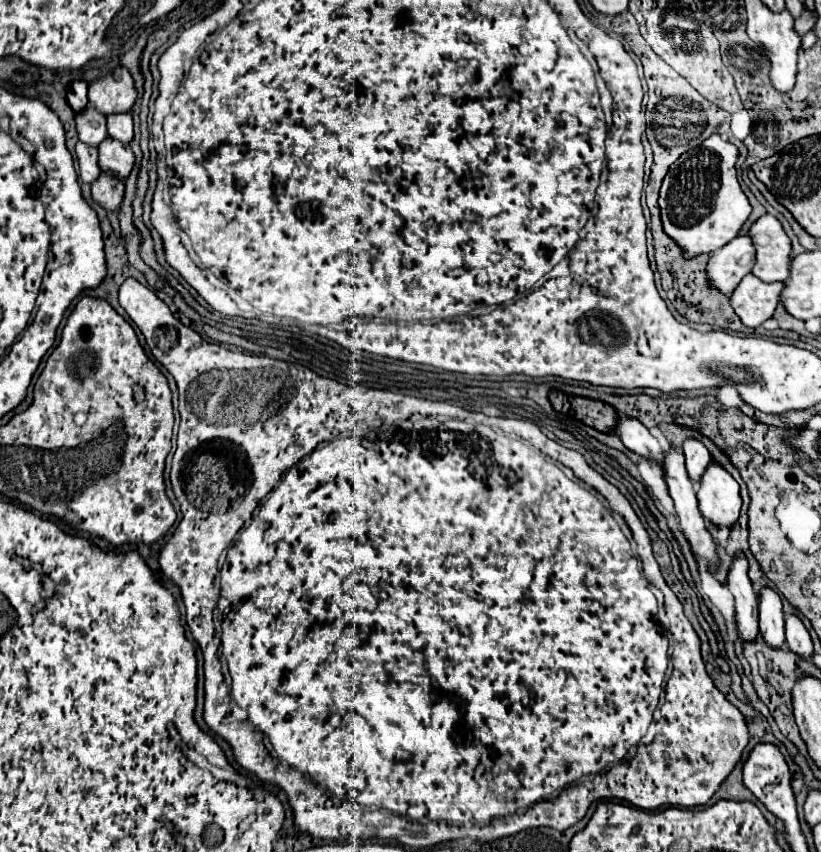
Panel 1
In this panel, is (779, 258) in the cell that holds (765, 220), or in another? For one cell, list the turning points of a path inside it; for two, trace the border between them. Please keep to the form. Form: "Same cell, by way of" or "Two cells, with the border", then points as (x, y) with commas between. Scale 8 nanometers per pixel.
Same cell, by way of (773, 239)

